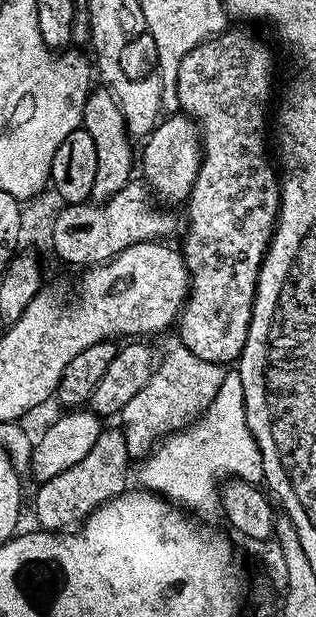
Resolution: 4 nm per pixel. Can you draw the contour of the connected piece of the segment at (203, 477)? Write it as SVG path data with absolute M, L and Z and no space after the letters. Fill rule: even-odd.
M226 373L221 379L218 394L204 414L197 418L195 424L188 425L167 441L140 463L140 485L190 511L198 510L193 511L198 515L209 514L218 509L219 487L223 480L241 479L257 484L264 479L261 453L247 424L240 373Z

